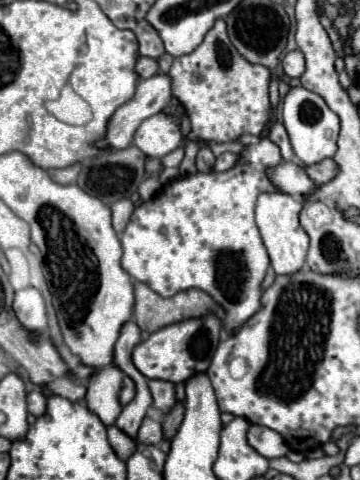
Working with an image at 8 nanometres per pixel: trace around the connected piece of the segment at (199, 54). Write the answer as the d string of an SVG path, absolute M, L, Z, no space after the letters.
M219 19L203 43L189 55L175 57L171 71L173 95L181 101L195 141L235 141L239 135L259 135L269 119L271 71L247 61L229 41L225 21Z

